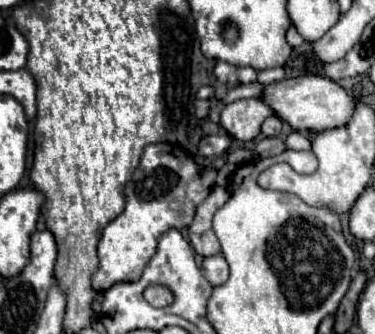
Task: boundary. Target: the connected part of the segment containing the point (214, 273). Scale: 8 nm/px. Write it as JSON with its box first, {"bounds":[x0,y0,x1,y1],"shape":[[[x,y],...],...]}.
{"bounds":[201,255,229,287],"shape":[[[213,255],[213,257],[205,257],[203,265],[201,265],[201,271],[205,275],[205,279],[217,287],[217,285],[223,285],[229,277],[229,265],[225,261],[223,255]]]}

